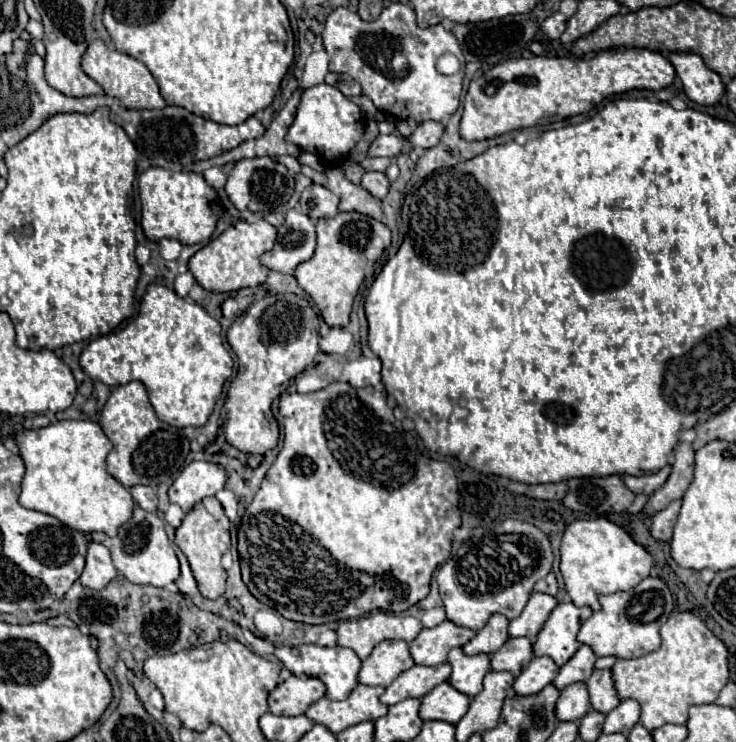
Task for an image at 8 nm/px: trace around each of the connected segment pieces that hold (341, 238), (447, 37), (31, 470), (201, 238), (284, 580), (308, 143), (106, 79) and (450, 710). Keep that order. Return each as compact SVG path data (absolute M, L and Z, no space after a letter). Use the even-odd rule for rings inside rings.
M337 213L331 219L317 221L315 255L295 271L297 283L315 301L329 327L347 327L353 299L365 279L365 269L373 265L391 245L391 231L385 223L361 213Z
M387 3L375 21L363 21L359 13L347 7L337 7L325 21L323 45L329 53L329 71L347 73L361 87L375 107L391 117L425 121L445 121L445 115L453 115L461 99L461 83L465 71L457 75L441 75L435 69L435 61L441 53L453 53L461 65L465 57L455 35L441 25L421 29L415 25L415 33L403 21L403 3Z
M57 421L43 429L23 431L15 439L27 469L19 495L23 507L49 513L81 533L103 531L109 537L115 537L119 525L131 519L135 501L131 491L105 469L105 459L113 445L99 423Z
M149 167L139 177L139 197L143 205L141 227L149 241L159 241L163 237L169 237L177 239L183 245L209 243L221 209L217 191L207 185L203 175L169 171L163 167Z
M335 381L321 391L315 393L283 393L279 399L279 413L283 415L285 425L285 441L277 459L269 467L261 489L257 491L253 503L247 507L239 533L239 557L241 557L241 573L249 591L265 605L279 611L285 619L301 621L301 623L331 623L339 619L361 617L375 609L385 609L393 613L401 613L411 605L419 603L429 593L429 583L433 571L451 555L451 541L455 527L461 525L459 515L459 491L457 477L453 467L447 461L435 461L427 457L415 443L415 437L403 429L401 421L395 419L393 409L387 405L385 393L375 391L373 387L355 389L349 383ZM365 575L373 581L365 587Z
M323 83L303 91L295 121L287 131L287 141L295 143L303 151L315 153L325 167L339 165L347 161L347 157L363 137L365 125L367 119L361 109L353 101L349 101L337 87Z
M101 39L91 41L87 51L83 53L81 67L93 81L97 81L103 87L103 91L107 95L117 97L121 101L121 105L127 109L163 109L167 105L165 99L161 97L159 87L157 87L153 75L149 73L149 69L141 61L137 61L125 53L119 53L115 49L111 51Z
M441 683L425 697L421 697L419 717L423 721L441 719L455 725L467 713L467 707L469 707L469 697L465 693L459 693L451 683Z

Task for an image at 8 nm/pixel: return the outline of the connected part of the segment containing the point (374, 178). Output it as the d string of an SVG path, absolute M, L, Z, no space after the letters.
M365 173L361 179L361 185L373 195L383 199L389 193L389 179L385 177L385 173Z

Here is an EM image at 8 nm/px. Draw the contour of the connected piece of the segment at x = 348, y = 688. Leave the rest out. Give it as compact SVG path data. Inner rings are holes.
M299 645L299 647L277 646L273 655L293 673L293 675L309 675L317 677L327 685L325 697L331 701L343 701L357 685L357 675L361 669L361 659L353 649L347 647L319 647L319 645Z

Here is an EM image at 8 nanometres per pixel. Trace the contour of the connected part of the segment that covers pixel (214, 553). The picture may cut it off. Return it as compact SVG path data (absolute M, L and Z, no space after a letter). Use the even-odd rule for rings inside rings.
M205 497L199 501L183 519L181 527L175 531L175 543L179 549L185 553L185 557L191 563L193 577L197 579L199 591L207 599L217 599L225 593L225 579L227 573L221 565L221 555L229 547L229 531L231 531L231 521L223 511L223 505L215 497Z

